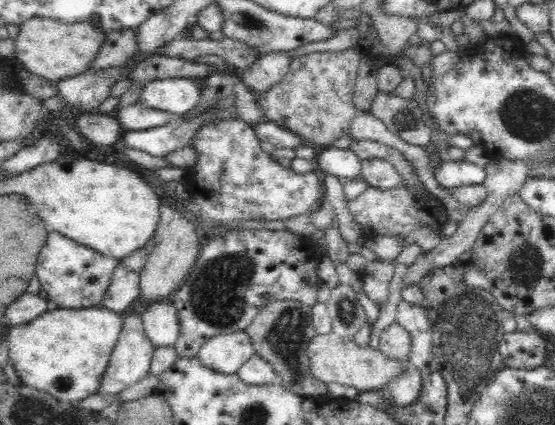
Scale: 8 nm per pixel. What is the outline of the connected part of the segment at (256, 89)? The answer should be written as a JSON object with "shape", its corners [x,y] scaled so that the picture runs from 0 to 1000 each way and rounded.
{"shape":[[[515,122],[476,127],[440,162],[434,188],[461,224],[479,219],[517,174],[523,146]]]}

